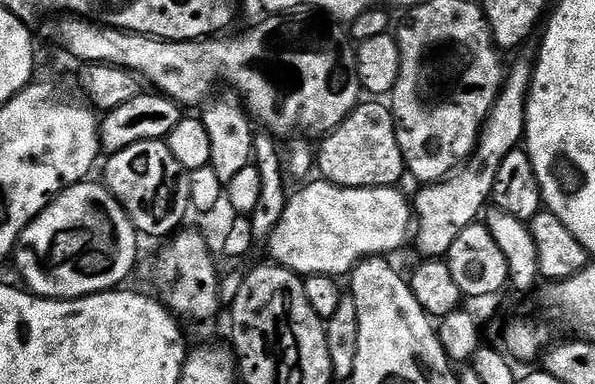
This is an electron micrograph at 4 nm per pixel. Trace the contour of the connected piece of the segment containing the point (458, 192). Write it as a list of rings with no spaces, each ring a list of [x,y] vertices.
[[[527,74],[516,75],[503,84],[496,96],[496,104],[490,109],[488,119],[480,129],[476,141],[476,150],[472,158],[463,164],[462,170],[453,177],[431,184],[422,189],[414,199],[414,247],[424,254],[428,261],[436,261],[447,256],[450,245],[454,245],[454,237],[462,233],[462,229],[473,226],[484,206],[489,206],[494,189],[494,177],[502,161],[512,151],[521,146],[524,138],[524,114],[530,79]]]

